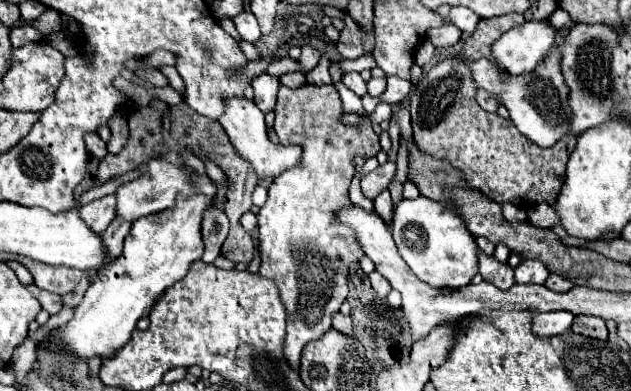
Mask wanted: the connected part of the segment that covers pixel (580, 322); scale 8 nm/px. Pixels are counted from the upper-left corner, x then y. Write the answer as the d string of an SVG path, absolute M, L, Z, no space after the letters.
M577 316L571 330L575 334L587 336L587 338L597 338L597 340L607 340L607 326L603 318L597 316Z

